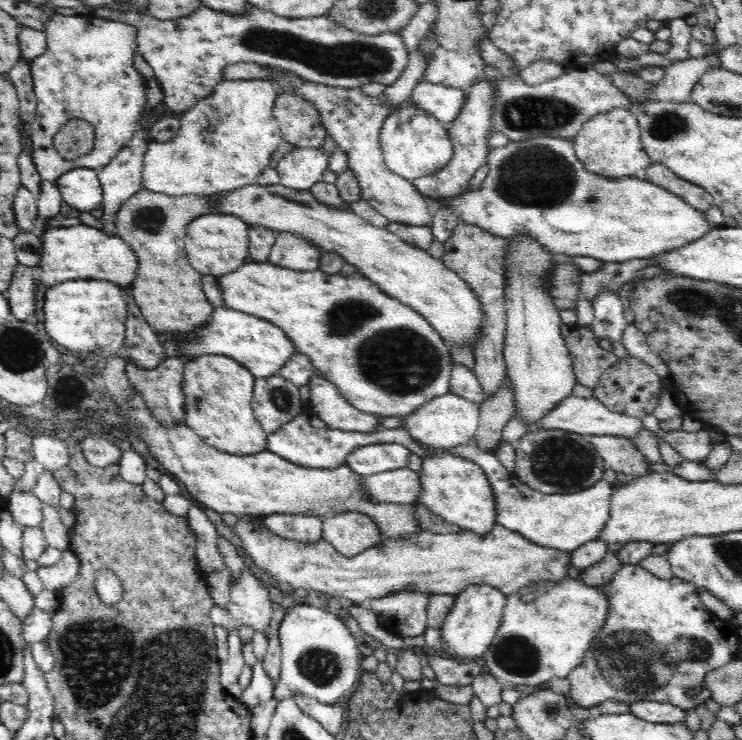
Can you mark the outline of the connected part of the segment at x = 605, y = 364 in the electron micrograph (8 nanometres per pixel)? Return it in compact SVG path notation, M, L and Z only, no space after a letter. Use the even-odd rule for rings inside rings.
M574 324L569 335L563 338L573 360L573 371L578 382L594 390L600 377L620 358L602 349L590 326Z

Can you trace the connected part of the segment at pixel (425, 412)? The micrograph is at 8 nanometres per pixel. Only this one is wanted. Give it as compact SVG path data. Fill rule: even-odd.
M445 394L419 406L414 412L403 417L401 428L408 433L412 442L423 448L456 448L469 444L479 430L479 408L475 402L468 402L455 394Z

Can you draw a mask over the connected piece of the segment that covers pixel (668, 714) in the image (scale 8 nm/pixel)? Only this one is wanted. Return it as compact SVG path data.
M641 701L631 704L631 714L654 724L684 724L687 711L668 702Z

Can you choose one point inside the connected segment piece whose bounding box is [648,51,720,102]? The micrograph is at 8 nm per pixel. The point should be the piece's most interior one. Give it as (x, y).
(680, 78)

